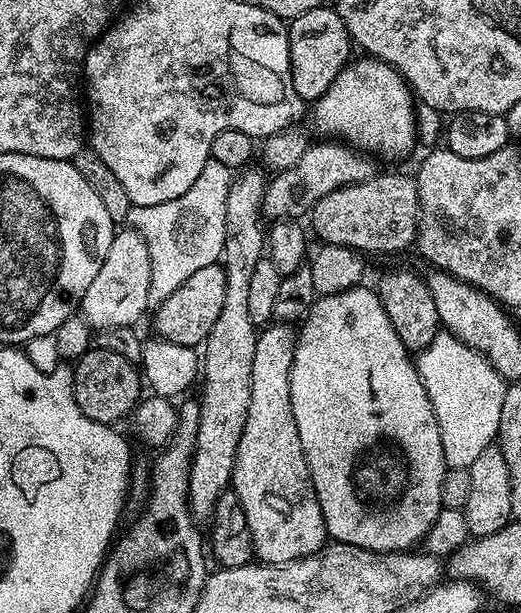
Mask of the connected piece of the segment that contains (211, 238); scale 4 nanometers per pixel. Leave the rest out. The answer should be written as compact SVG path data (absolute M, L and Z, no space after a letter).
M210 159L196 176L192 187L176 200L128 208L124 224L141 235L148 244L148 256L152 259L151 283L148 284L152 306L157 306L176 292L197 269L206 268L221 259L228 188L232 178L232 171L224 164Z

